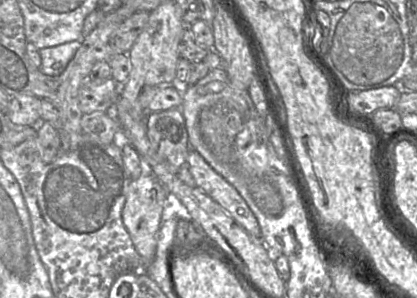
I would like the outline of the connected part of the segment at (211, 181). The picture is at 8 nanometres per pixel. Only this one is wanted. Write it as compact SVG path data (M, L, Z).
M190 150L185 164L195 187L217 202L248 233L261 237L258 221L244 199L197 151Z

